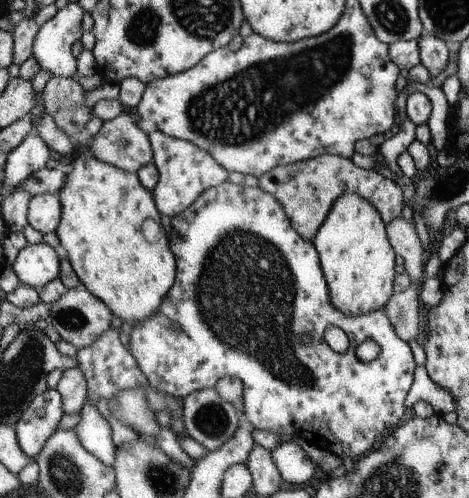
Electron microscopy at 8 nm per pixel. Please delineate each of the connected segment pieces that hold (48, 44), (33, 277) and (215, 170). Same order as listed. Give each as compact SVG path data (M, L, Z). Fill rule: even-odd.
M78 1L70 2L56 15L44 23L33 42L33 55L39 60L41 69L50 71L53 76L72 77L77 74L77 60L72 52L74 42L81 40L83 35L82 18L85 11Z
M46 243L27 244L18 253L13 267L22 283L39 290L59 278L61 259Z
M160 129L148 135L153 150L152 162L159 172L159 181L153 190L156 195L157 208L166 216L179 215L191 206L204 191L218 186L228 178L228 171L206 150L190 141L168 136Z

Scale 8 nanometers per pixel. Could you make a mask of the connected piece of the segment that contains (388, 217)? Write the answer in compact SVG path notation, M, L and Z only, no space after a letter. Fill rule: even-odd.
M322 155L315 159L280 165L259 177L258 180L258 187L275 196L276 200L283 204L289 219L292 220L293 227L304 240L310 242L326 222L331 208L342 195L358 193L363 196L379 210L386 224L397 216L401 216L402 204L406 203L402 188L394 180L388 180L382 174L376 174L374 170L366 172L358 168L352 159L338 155Z

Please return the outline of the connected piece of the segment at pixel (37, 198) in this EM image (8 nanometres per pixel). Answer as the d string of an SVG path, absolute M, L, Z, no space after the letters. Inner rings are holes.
M44 193L30 197L27 208L27 221L32 228L43 235L56 232L62 220L62 205L58 193Z

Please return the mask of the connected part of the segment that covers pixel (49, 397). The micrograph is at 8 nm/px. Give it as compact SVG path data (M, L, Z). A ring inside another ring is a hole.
M48 388L36 396L16 423L19 445L28 458L36 460L47 440L58 430L64 415L62 395L58 389Z

